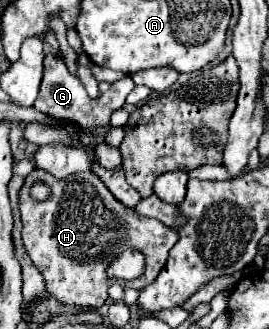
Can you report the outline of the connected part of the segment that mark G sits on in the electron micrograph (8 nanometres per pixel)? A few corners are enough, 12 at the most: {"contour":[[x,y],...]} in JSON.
{"contour":[[59,55],[45,57],[35,109],[81,129],[109,125],[129,77],[91,99]]}

